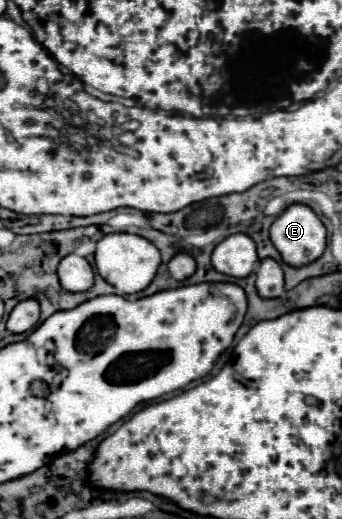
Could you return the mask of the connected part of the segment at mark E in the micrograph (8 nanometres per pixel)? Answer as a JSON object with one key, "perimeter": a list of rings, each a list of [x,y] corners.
{"perimeter":[[[290,204],[270,226],[270,240],[282,254],[282,260],[290,266],[304,266],[322,256],[326,248],[326,228],[316,212],[306,204]]]}

